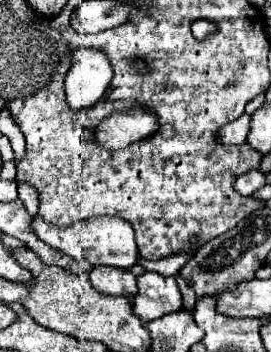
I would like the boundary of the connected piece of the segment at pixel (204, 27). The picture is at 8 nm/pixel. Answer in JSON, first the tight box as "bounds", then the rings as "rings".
{"bounds":[192,18,216,38],"rings":[[[200,18],[200,20],[194,20],[192,22],[192,34],[194,34],[194,38],[206,38],[206,34],[210,34],[210,32],[214,32],[216,30],[216,26],[212,24],[212,20],[206,20],[206,18]]]}

